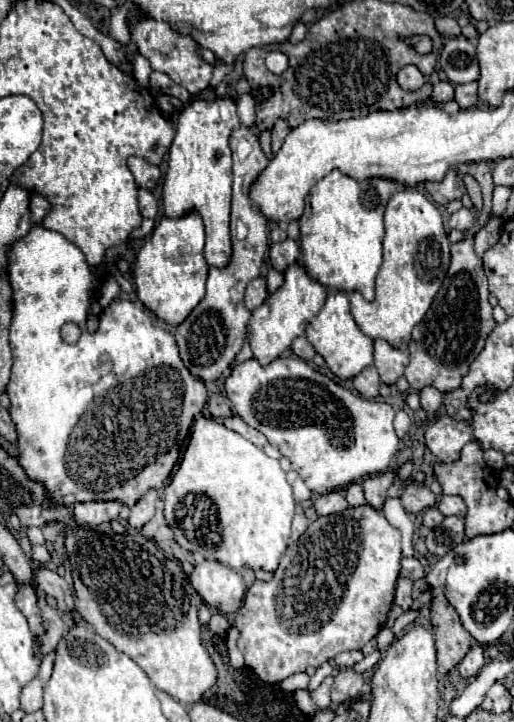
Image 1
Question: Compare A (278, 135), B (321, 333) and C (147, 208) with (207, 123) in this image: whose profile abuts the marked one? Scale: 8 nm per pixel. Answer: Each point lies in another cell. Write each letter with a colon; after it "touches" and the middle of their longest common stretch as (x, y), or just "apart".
A: apart
B: apart
C: touches (159, 204)

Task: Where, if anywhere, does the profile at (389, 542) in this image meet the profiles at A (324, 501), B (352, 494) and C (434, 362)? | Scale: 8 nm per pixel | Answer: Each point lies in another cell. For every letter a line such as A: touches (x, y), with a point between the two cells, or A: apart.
A: touches (332, 513)
B: touches (357, 506)
C: apart

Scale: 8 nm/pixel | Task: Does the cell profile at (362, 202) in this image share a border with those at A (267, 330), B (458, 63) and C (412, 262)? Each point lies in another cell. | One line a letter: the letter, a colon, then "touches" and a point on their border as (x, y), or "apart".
A: touches (311, 278)
B: apart
C: touches (382, 254)

